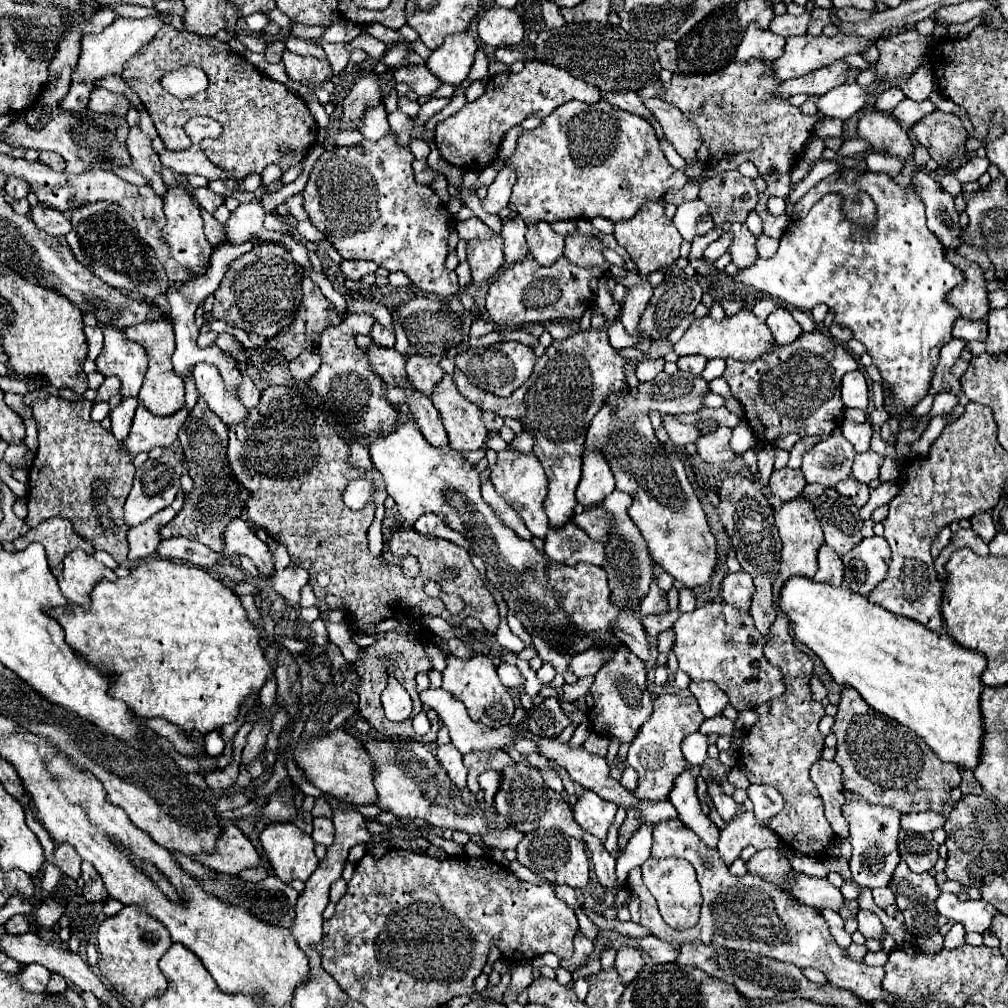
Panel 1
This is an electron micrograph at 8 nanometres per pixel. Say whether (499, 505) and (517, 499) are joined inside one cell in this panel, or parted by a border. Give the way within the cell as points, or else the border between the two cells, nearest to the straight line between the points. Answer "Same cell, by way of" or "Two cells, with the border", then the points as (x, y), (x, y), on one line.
Two cells, with the border (493, 484), (495, 490), (505, 499), (505, 502), (523, 519), (525, 526), (533, 533), (534, 537)

